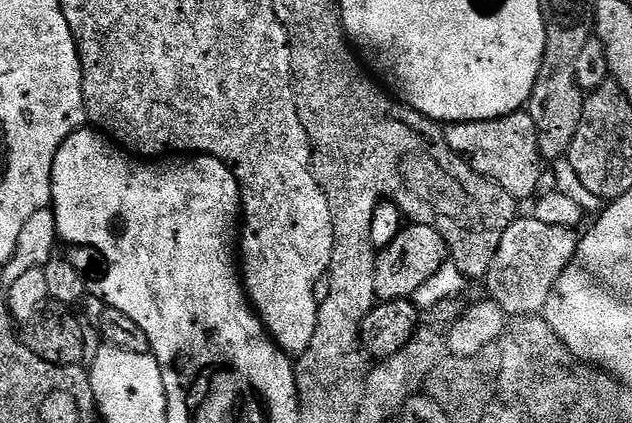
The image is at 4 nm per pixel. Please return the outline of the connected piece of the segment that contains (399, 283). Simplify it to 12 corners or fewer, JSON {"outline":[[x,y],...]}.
{"outline":[[403,225],[374,262],[378,302],[413,299],[448,260],[444,236]]}

